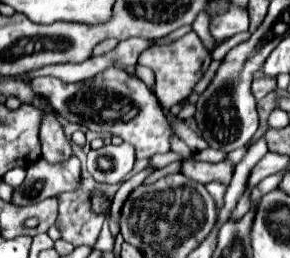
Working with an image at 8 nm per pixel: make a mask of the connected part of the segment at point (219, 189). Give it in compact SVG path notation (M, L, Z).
M216 180L216 182L208 182L208 184L206 184L206 190L210 192L210 196L214 196L216 208L218 208L218 212L220 212L220 210L222 210L222 206L224 206L224 194L226 194L228 186Z

